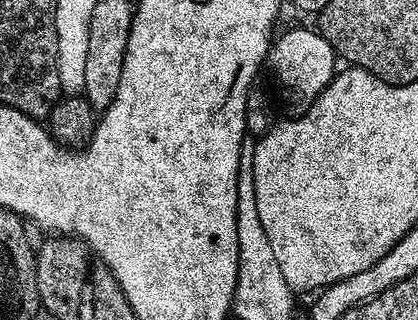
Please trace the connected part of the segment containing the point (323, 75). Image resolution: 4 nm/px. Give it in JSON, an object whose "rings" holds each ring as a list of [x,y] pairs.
{"rings":[[[298,27],[282,35],[280,33],[273,40],[268,54],[268,63],[272,65],[282,99],[287,104],[285,114],[290,117],[299,117],[310,109],[312,103],[334,77],[337,68],[334,49],[321,33],[310,29]]]}

